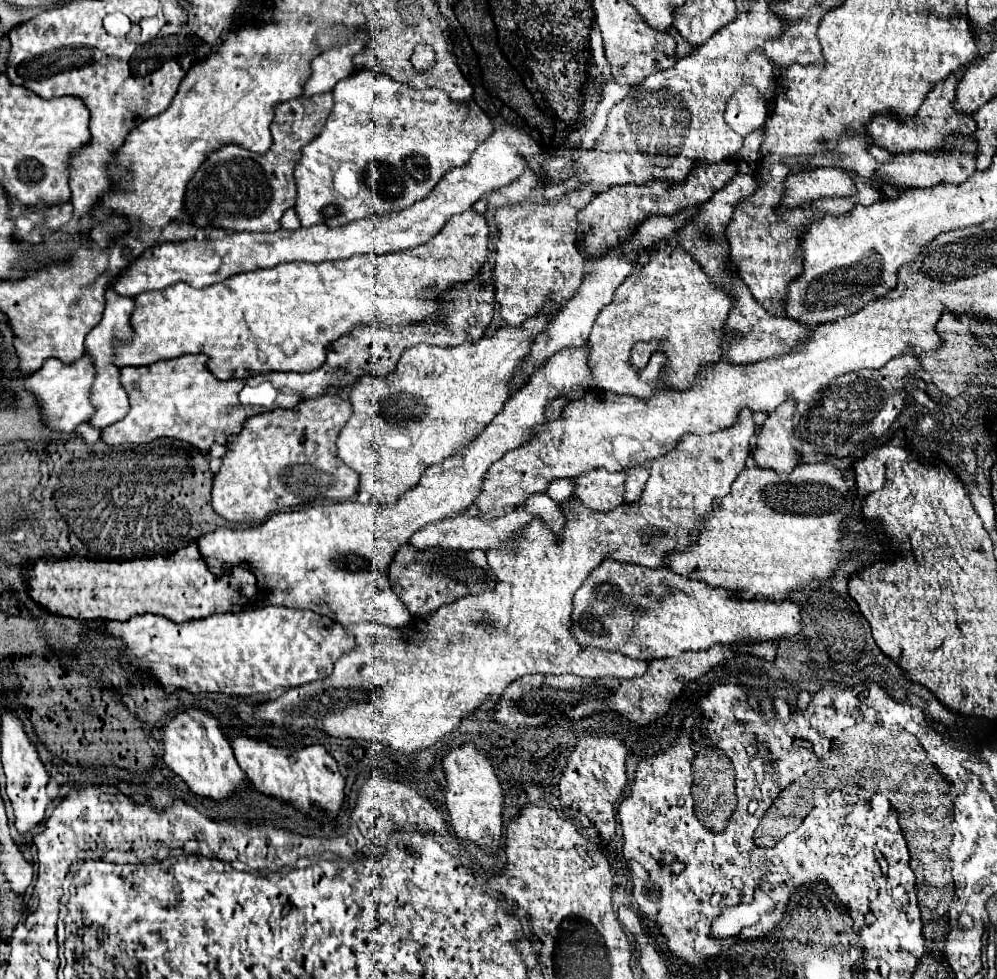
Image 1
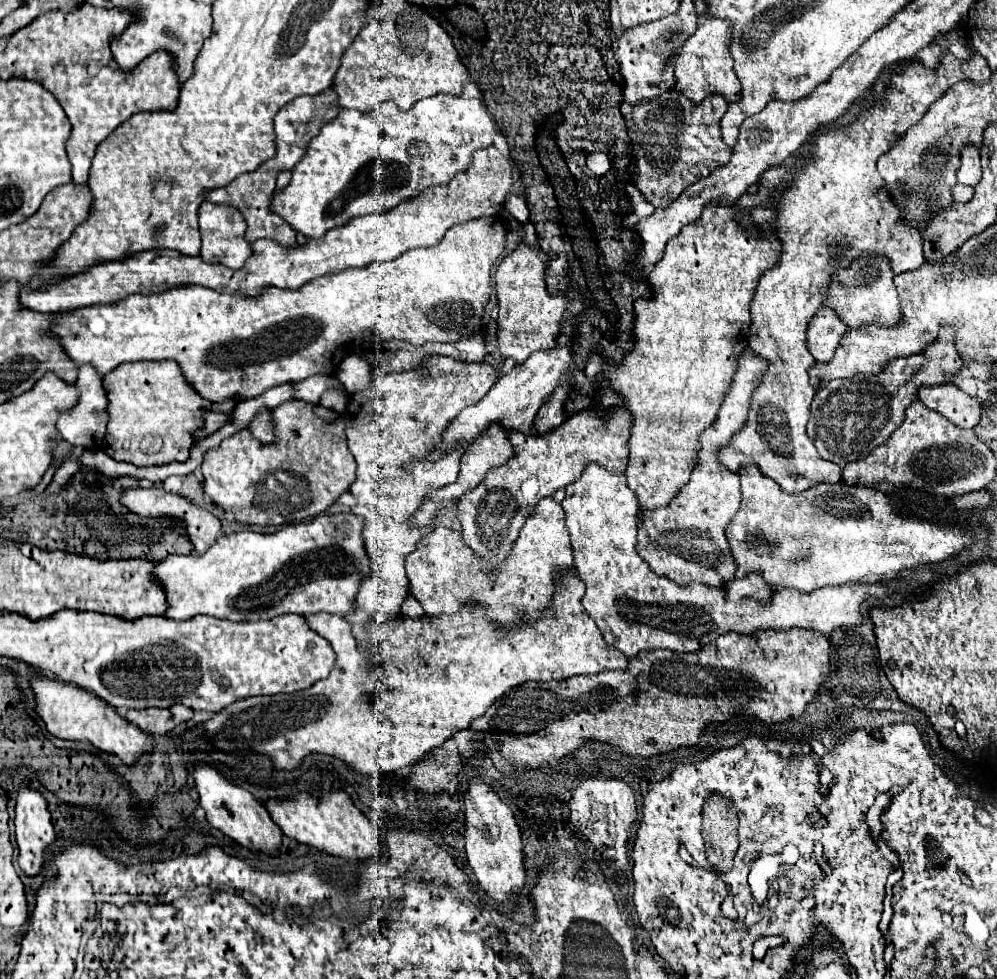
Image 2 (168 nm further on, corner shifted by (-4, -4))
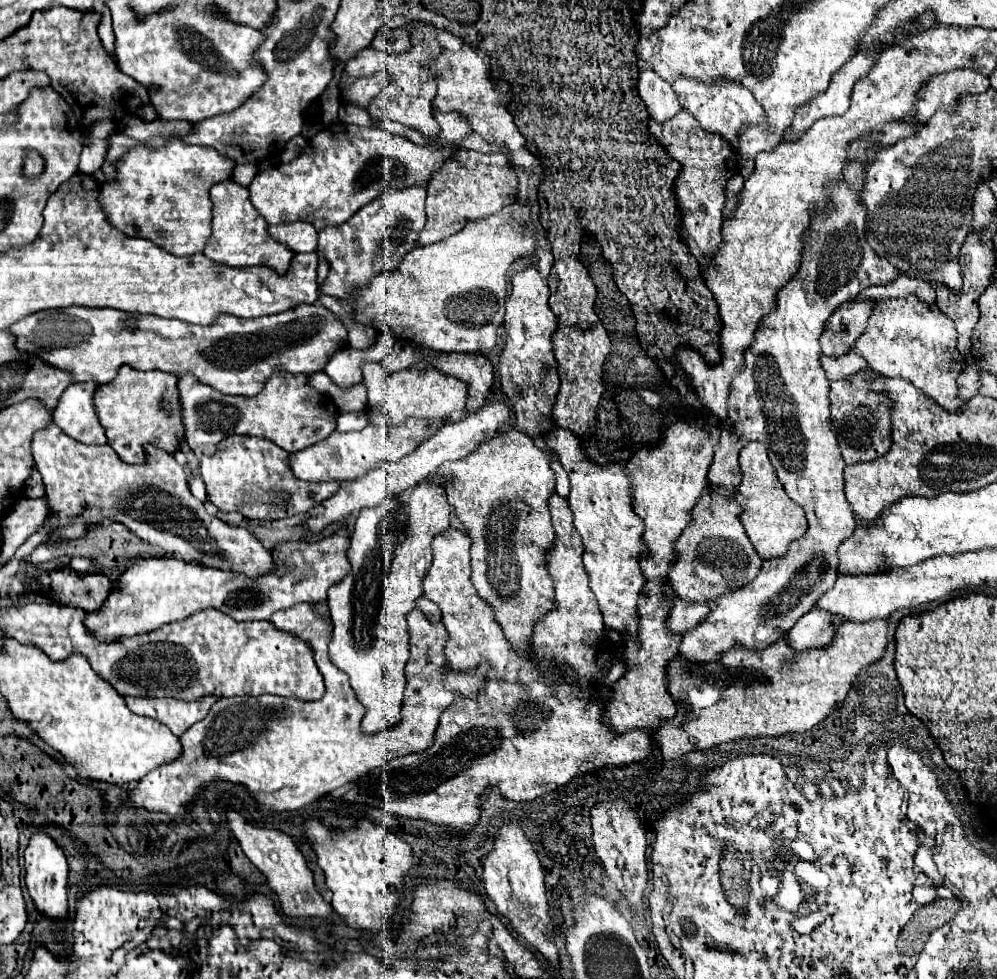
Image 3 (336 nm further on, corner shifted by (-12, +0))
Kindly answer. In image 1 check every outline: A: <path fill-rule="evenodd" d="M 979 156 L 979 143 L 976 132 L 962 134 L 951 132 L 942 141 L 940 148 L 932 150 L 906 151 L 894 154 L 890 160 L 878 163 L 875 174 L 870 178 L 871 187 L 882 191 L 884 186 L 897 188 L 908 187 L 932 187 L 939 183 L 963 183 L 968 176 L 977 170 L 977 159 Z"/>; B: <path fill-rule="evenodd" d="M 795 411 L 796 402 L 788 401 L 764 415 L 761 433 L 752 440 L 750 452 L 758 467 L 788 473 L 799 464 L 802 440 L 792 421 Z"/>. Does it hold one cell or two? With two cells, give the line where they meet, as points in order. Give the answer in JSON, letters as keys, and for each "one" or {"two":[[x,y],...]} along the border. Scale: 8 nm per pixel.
{"A":"one","B":"one"}

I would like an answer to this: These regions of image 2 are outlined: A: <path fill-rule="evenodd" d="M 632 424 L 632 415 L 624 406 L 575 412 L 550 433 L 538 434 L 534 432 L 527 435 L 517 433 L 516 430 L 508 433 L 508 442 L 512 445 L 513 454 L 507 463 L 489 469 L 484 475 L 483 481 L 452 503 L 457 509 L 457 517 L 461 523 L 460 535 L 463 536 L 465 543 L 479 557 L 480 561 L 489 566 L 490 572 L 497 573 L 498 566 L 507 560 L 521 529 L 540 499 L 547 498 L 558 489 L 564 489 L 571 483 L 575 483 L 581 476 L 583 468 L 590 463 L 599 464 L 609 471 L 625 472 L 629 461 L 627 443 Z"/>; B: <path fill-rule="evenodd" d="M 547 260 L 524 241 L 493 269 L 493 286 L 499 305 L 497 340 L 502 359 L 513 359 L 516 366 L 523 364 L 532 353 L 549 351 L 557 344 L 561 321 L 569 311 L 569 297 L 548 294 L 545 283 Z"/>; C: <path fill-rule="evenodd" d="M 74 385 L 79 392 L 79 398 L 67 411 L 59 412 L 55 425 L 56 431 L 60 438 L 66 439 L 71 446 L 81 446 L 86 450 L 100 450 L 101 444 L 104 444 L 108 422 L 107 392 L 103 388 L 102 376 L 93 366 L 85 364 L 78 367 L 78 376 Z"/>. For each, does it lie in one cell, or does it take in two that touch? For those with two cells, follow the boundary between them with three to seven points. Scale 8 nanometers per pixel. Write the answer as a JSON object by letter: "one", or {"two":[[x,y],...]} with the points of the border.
{"A":"one","B":"one","C":"one"}

